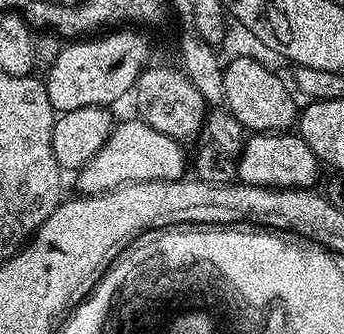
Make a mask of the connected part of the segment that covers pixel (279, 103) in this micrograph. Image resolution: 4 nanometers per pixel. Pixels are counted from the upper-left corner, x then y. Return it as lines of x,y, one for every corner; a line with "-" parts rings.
233,58
229,63
224,63
223,69
223,87
226,89
224,105
246,131
255,134
285,132
292,127
289,126
292,122
294,125
298,121
298,99
290,83
285,83
275,71
268,70
263,63
256,62
253,58

